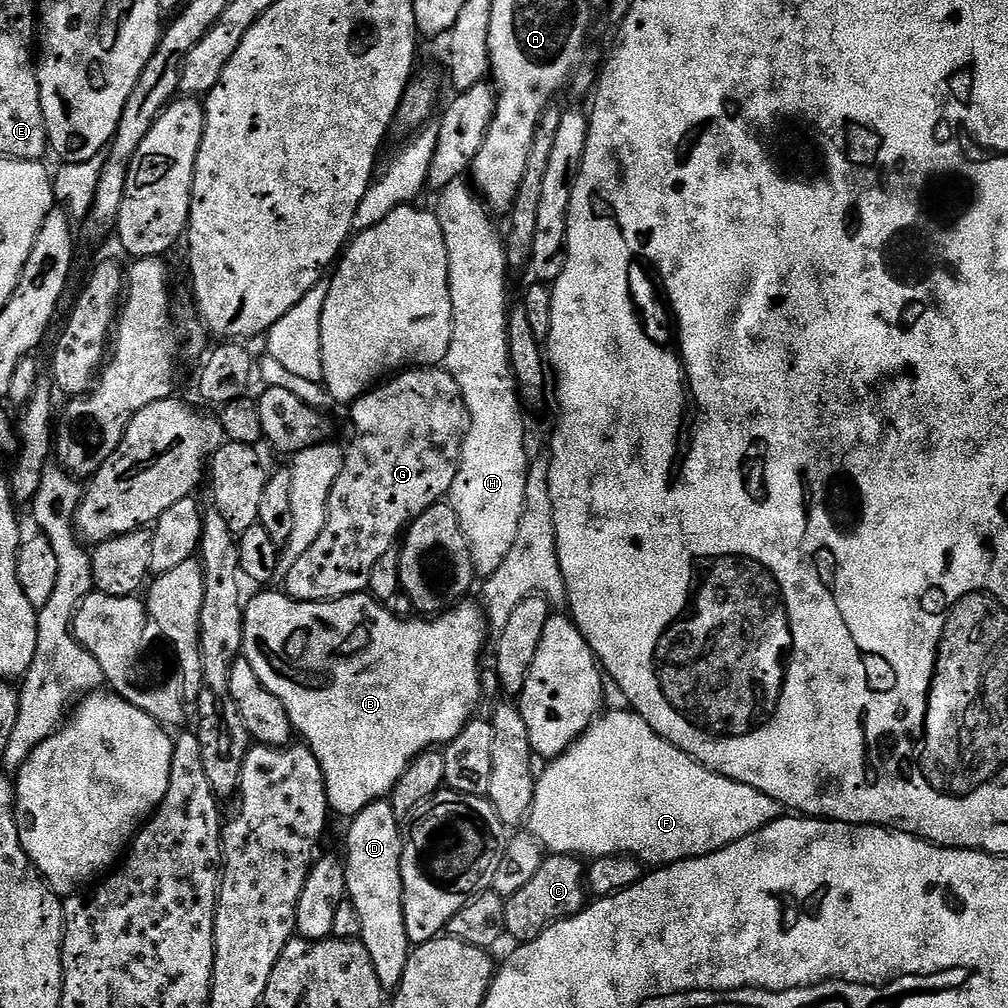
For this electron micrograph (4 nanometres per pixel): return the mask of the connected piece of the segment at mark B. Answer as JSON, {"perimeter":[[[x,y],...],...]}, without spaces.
{"perimeter":[[[260,590],[249,604],[247,601],[243,605],[242,655],[246,658],[246,662],[250,662],[254,674],[258,674],[258,682],[262,682],[262,686],[266,686],[266,690],[270,690],[270,694],[274,694],[274,698],[278,698],[278,702],[286,706],[286,714],[290,714],[290,722],[299,739],[307,744],[314,758],[318,758],[318,766],[324,775],[328,807],[335,815],[337,812],[340,816],[351,818],[366,810],[366,806],[370,806],[375,800],[385,799],[398,782],[398,778],[402,778],[402,774],[411,766],[413,758],[437,746],[448,745],[451,740],[458,738],[458,734],[462,734],[465,726],[477,715],[476,707],[480,704],[480,651],[484,648],[484,639],[488,634],[490,635],[485,610],[479,603],[461,602],[431,618],[401,618],[367,591],[356,592],[353,596],[343,596],[337,600],[305,604],[283,591],[266,591],[270,590]]]}

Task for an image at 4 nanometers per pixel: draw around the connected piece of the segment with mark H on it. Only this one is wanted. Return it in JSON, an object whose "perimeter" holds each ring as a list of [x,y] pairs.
{"perimeter":[[[459,178],[450,182],[445,188],[439,189],[434,205],[438,222],[442,226],[442,234],[446,238],[446,254],[450,270],[450,302],[452,303],[452,333],[450,334],[450,350],[446,350],[443,367],[458,382],[458,390],[462,390],[464,409],[468,412],[466,431],[460,465],[452,488],[446,497],[452,505],[454,514],[458,514],[458,522],[462,526],[462,534],[466,534],[466,542],[470,546],[472,570],[477,577],[487,578],[498,570],[498,566],[506,559],[510,546],[517,537],[518,524],[523,512],[523,500],[526,494],[527,470],[529,456],[523,448],[524,410],[521,405],[516,375],[512,372],[512,363],[508,357],[508,286],[504,282],[510,276],[510,269],[505,252],[505,241],[501,233],[496,233],[493,213],[487,203],[478,195],[467,179]]]}

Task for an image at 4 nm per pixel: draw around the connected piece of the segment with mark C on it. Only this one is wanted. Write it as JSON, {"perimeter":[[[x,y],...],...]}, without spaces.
{"perimeter":[[[549,855],[542,862],[538,874],[518,890],[518,894],[504,901],[504,930],[516,942],[538,938],[545,928],[557,924],[567,916],[575,916],[586,906],[586,868],[575,856]]]}

